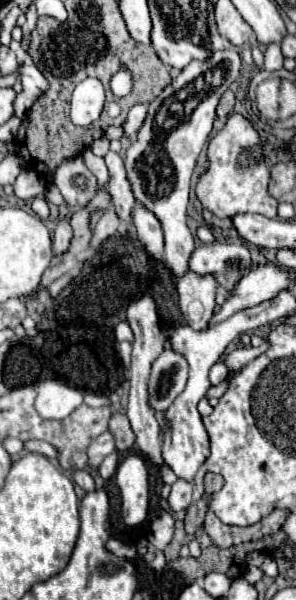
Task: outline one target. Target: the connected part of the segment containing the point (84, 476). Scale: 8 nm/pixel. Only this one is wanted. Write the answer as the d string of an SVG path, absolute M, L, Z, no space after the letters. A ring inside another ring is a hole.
M74 472L74 482L84 490L84 492L92 492L94 490L94 480L88 472Z

